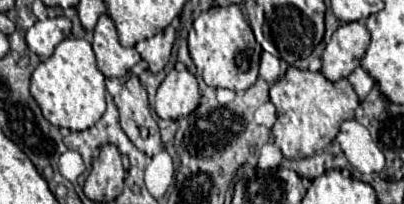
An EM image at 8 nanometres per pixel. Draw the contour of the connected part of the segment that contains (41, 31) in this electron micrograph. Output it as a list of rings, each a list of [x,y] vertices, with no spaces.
[[[56,16],[38,20],[32,28],[28,28],[26,44],[40,58],[48,58],[66,36],[70,36],[70,20],[66,16]]]

